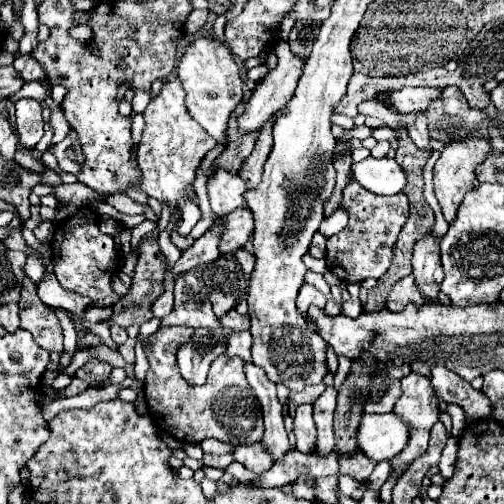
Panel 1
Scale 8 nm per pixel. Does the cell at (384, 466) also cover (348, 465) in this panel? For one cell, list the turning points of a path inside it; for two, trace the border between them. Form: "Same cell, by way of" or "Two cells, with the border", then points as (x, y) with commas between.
Two cells, with the border (364, 482), (372, 474), (373, 470), (376, 467), (376, 463)

